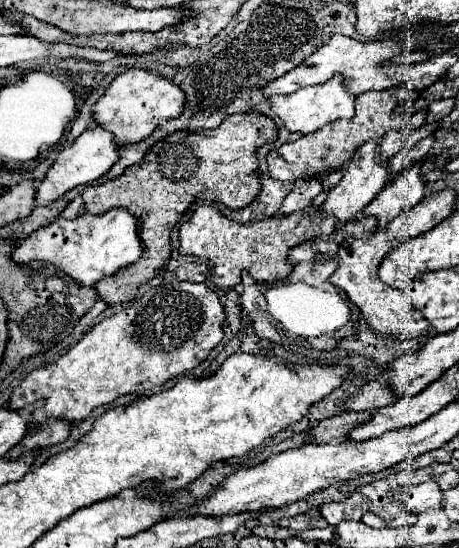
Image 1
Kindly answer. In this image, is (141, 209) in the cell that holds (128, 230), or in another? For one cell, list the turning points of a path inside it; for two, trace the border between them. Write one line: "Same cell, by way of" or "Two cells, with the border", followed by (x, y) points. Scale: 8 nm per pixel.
Two cells, with the border (93, 214), (104, 214), (116, 207), (121, 207), (130, 210), (131, 214), (137, 218), (139, 236), (144, 248), (143, 257), (122, 269)

